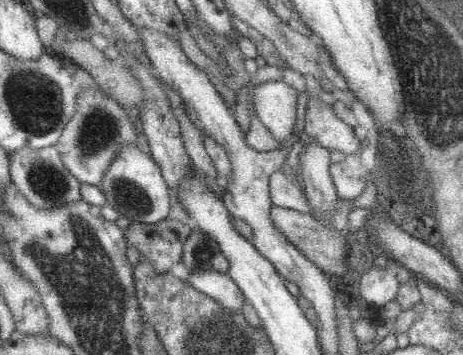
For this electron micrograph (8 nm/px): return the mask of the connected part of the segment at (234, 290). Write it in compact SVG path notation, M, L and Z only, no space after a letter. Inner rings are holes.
M197 270L187 278L194 288L217 300L224 308L243 314L247 298L238 283L229 275L216 270Z

